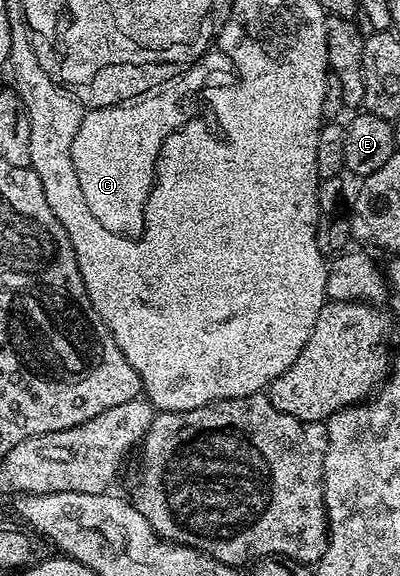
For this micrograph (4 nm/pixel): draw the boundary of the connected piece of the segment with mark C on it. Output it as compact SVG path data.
M211 49L185 71L134 101L84 110L77 137L73 137L73 169L89 210L109 233L124 235L127 239L143 234L143 214L149 189L155 181L155 163L161 158L168 142L167 134L179 115L179 98L209 87L234 84L236 79L233 61L229 61L224 51Z

